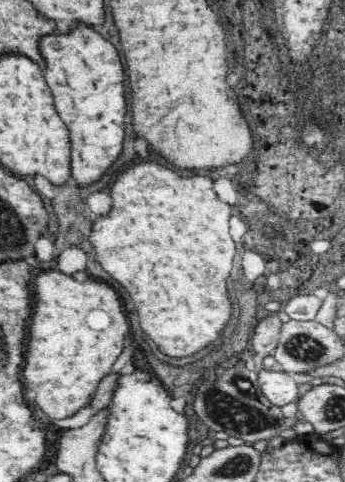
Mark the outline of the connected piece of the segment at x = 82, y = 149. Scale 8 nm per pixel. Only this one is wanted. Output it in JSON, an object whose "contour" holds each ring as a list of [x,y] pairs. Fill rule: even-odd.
{"contour":[[[78,21],[65,33],[50,31],[38,37],[37,49],[42,57],[41,74],[51,90],[54,104],[62,121],[66,124],[71,151],[71,177],[78,185],[98,180],[104,170],[118,158],[122,150],[124,125],[126,124],[126,88],[124,88],[124,66],[116,48],[88,23]]]}

